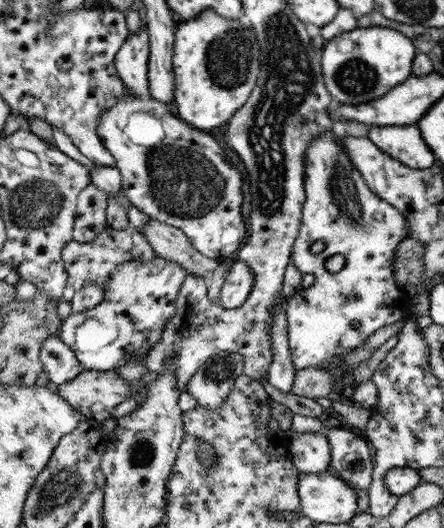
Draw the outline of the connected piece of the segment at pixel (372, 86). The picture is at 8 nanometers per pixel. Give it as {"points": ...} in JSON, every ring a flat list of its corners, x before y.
{"points":[[369,26,368,28,355,28,351,31,333,36,333,39,324,42,321,49,322,66,324,77,326,78,327,89,330,96,334,97,341,104,359,105,367,104,377,100,393,91,399,83,405,83,413,75,413,57,417,47,400,31,391,28,378,28]]}

